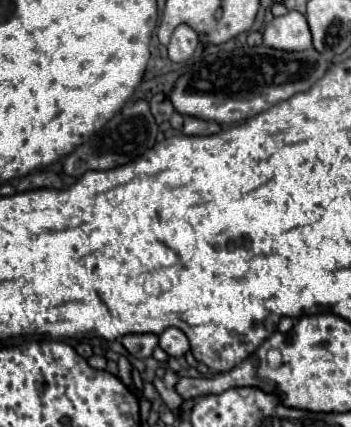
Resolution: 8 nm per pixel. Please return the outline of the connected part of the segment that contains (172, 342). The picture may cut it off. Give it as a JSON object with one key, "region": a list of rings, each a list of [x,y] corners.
{"region":[[[167,327],[159,335],[159,347],[169,355],[169,357],[181,357],[189,351],[189,339],[187,335],[177,329],[177,327]]]}

